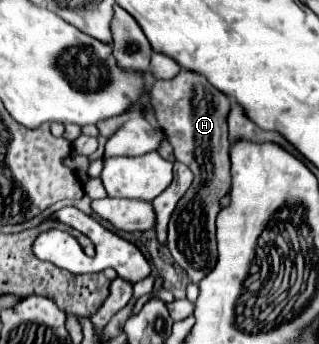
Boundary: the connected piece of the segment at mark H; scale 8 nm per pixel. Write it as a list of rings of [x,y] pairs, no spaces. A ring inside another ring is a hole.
[[[181,71],[175,79],[155,81],[151,85],[151,105],[159,125],[165,129],[169,143],[173,145],[175,159],[185,163],[195,179],[187,193],[179,199],[169,219],[169,243],[173,259],[187,271],[191,283],[199,283],[217,263],[217,241],[215,241],[215,219],[221,209],[219,199],[231,189],[231,163],[227,139],[227,113],[229,99],[207,83],[205,77]]]

